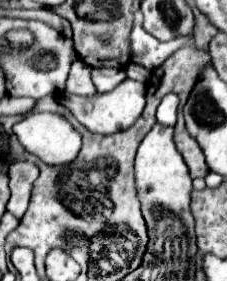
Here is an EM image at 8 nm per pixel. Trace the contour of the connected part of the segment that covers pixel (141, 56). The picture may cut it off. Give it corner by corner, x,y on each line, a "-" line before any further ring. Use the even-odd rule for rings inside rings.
135,24
133,32
131,32
131,62
137,62
137,64
145,66
147,70
155,70
175,50
179,50
191,42
193,42
193,34
175,38
171,42
159,42
151,34
147,34
141,24

